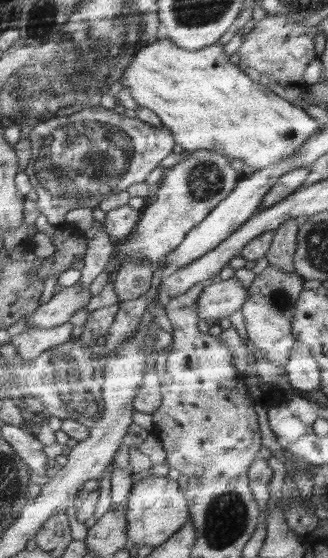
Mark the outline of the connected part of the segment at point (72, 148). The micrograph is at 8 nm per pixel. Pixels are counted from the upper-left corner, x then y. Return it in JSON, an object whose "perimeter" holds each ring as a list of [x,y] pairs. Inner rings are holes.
{"perimeter":[[[102,106],[86,108],[70,117],[37,122],[29,138],[32,154],[25,173],[29,176],[30,184],[36,188],[33,192],[40,192],[43,184],[54,196],[83,195],[99,200],[109,198],[112,192],[122,192],[132,184],[145,182],[150,172],[159,166],[159,162],[178,149],[168,128],[152,128],[138,117],[120,116],[114,110],[106,110]]]}

